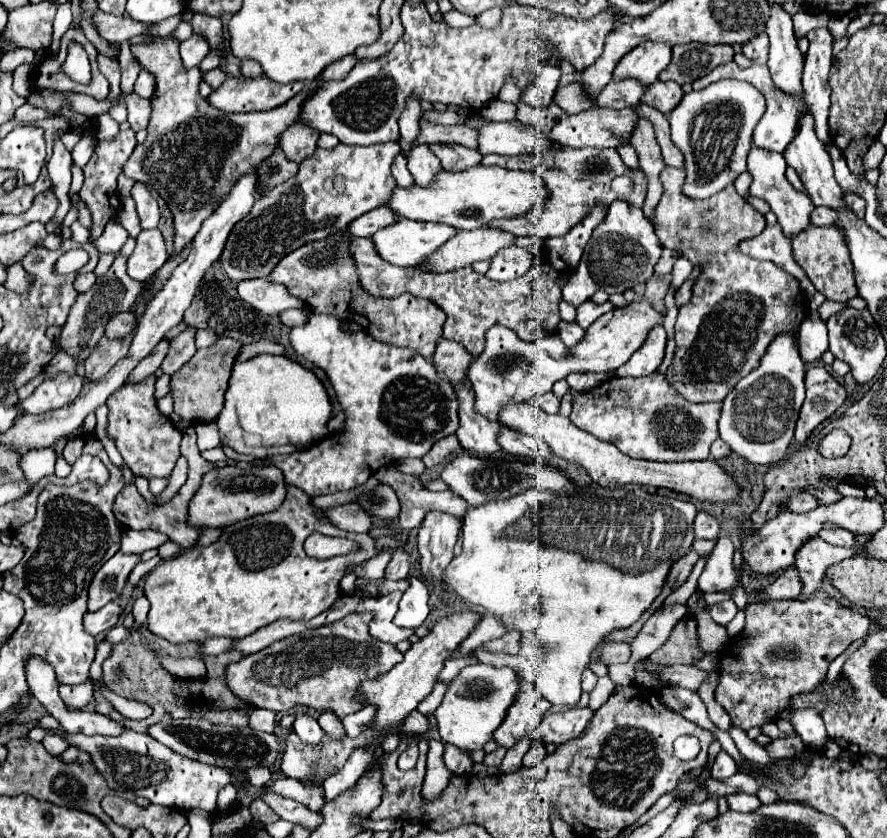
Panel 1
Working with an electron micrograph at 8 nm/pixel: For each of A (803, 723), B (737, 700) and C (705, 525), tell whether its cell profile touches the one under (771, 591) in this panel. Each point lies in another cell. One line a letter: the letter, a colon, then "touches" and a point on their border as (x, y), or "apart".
A: apart
B: touches (776, 600)
C: apart

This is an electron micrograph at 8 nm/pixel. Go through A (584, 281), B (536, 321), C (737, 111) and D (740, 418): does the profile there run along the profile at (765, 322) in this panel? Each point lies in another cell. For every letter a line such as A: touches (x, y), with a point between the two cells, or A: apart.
A: touches (658, 238)
B: apart
C: touches (698, 199)
D: touches (759, 361)

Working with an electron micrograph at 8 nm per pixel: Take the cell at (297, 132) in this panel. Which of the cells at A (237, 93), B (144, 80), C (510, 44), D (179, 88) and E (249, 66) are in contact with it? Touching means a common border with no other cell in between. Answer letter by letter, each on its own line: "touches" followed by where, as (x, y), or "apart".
A: apart
B: apart
C: touches (310, 126)
D: touches (286, 129)
E: apart

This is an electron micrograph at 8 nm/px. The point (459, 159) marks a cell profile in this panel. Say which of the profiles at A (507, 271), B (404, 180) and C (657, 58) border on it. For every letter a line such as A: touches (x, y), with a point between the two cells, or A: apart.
A: apart
B: apart
C: apart

